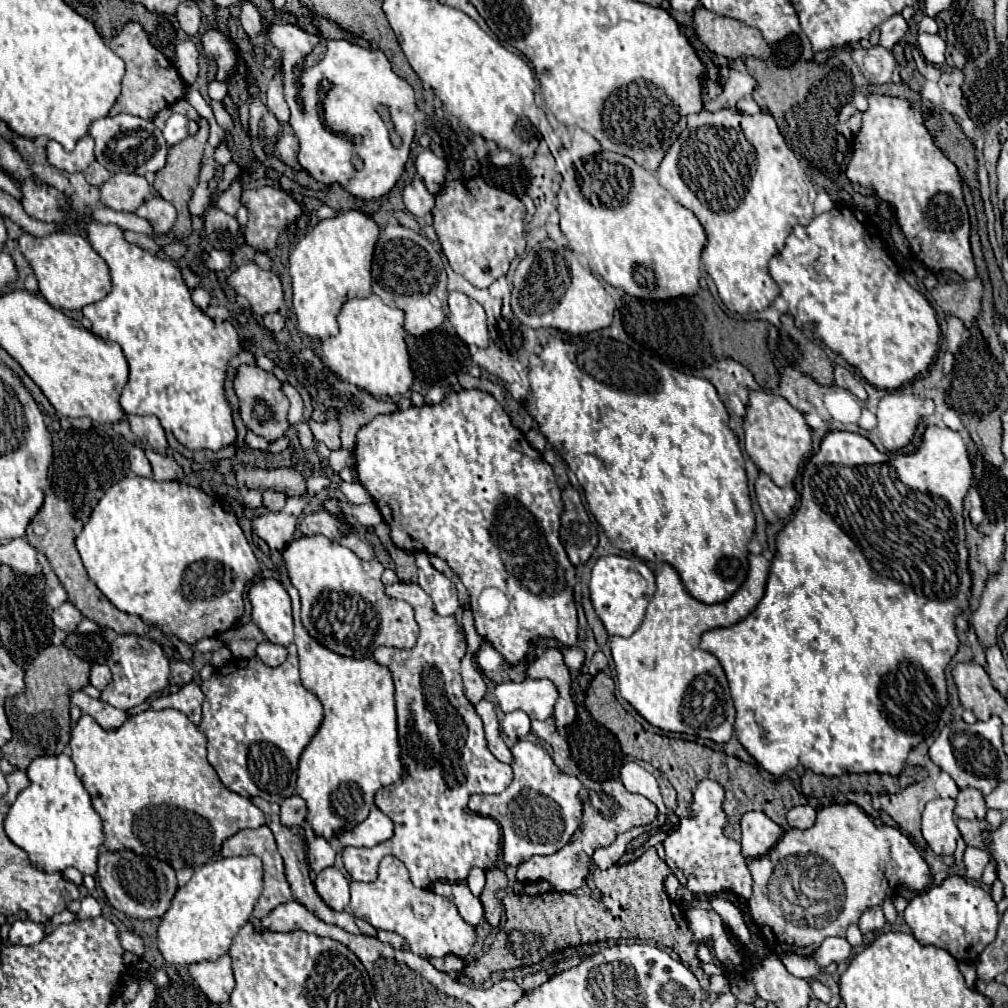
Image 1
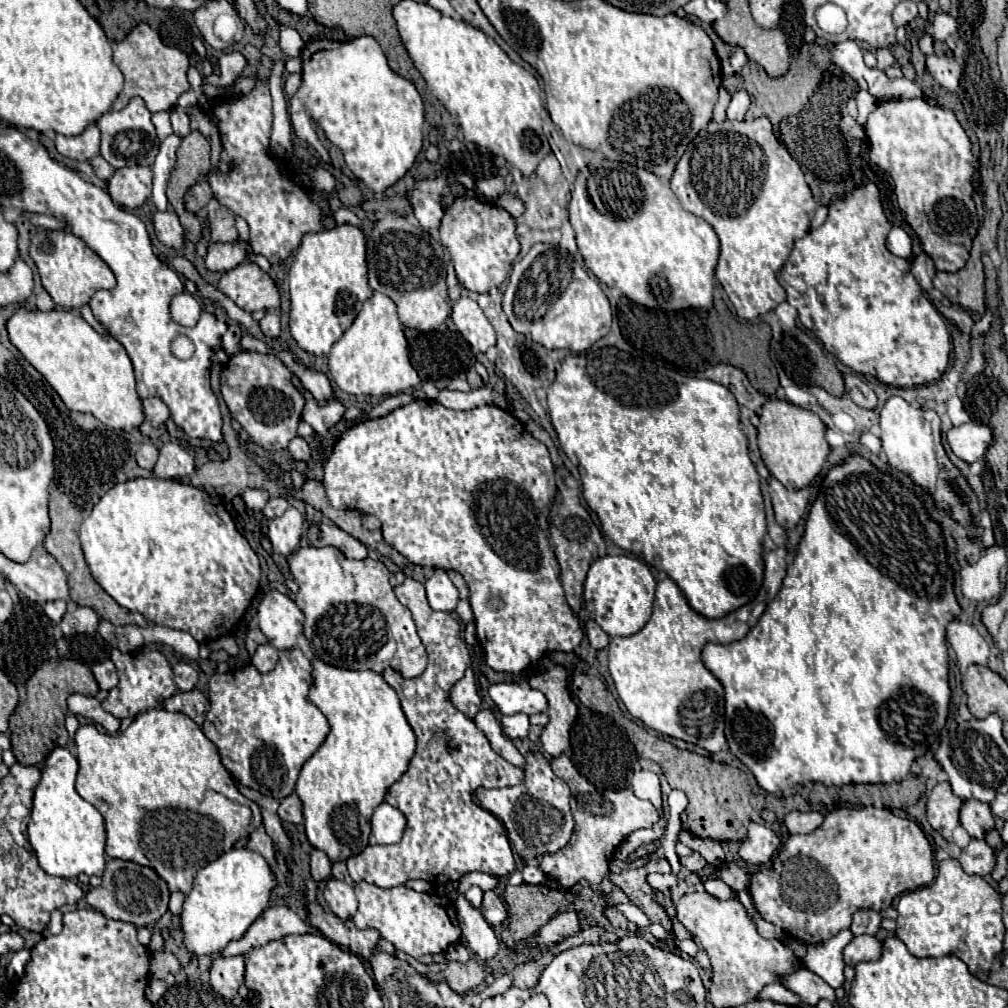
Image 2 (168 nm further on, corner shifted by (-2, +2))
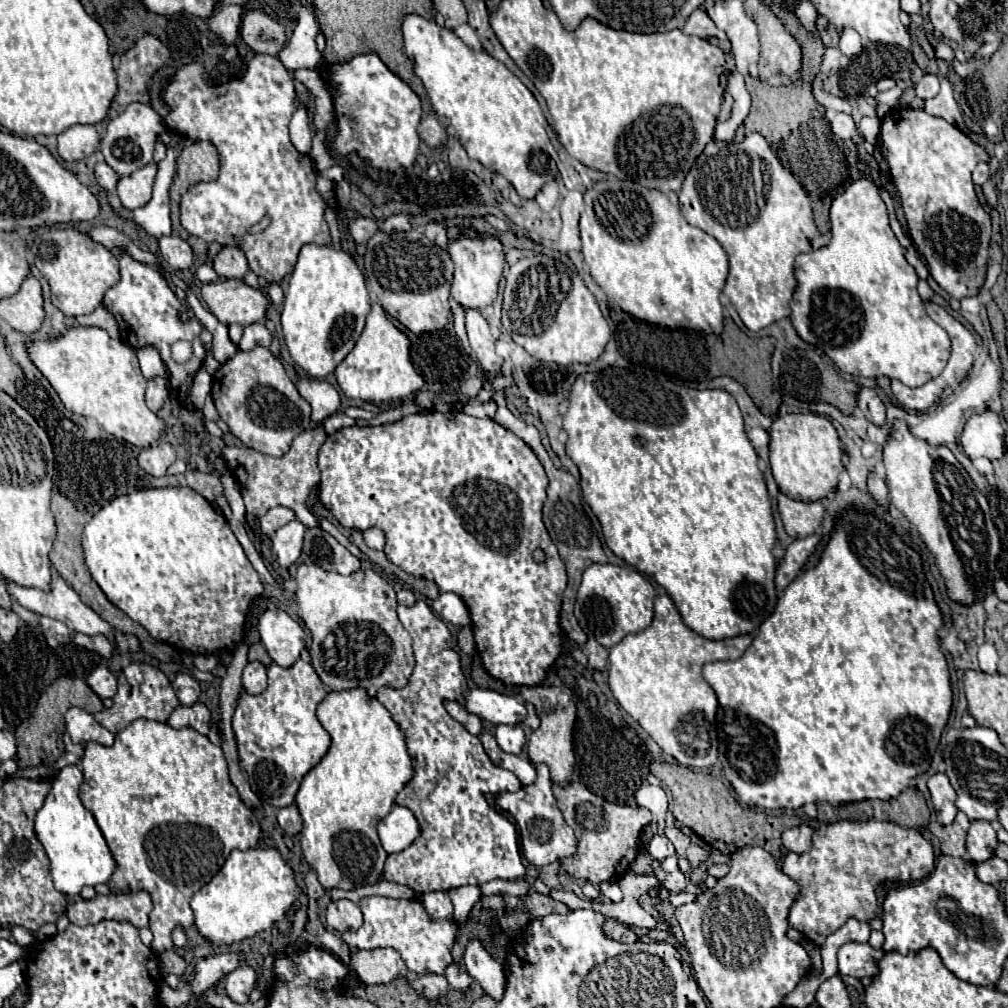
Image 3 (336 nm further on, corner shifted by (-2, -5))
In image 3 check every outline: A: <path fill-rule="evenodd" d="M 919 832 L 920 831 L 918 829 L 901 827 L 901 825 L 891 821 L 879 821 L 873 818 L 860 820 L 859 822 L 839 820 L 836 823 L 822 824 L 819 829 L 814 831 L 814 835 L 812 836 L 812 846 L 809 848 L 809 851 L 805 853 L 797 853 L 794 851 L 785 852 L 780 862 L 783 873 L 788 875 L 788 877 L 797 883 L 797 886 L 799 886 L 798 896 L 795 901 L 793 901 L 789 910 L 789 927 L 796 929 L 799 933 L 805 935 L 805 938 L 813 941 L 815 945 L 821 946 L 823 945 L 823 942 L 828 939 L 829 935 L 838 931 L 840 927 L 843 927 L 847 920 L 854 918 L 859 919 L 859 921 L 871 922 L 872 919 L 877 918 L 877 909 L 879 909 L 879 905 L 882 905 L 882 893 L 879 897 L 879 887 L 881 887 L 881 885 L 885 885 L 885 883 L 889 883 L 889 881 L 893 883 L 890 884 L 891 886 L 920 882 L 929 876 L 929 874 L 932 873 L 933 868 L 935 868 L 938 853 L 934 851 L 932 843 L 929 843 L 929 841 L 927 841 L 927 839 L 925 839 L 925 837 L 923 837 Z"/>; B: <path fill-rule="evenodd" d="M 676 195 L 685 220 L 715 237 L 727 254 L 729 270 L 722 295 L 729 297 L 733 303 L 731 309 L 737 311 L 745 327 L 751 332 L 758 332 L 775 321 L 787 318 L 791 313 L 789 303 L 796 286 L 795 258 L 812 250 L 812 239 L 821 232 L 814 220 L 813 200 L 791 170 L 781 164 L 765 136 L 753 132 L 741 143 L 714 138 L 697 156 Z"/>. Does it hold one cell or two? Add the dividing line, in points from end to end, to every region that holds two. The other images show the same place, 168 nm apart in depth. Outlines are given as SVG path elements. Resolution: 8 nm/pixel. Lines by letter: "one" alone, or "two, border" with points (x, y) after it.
A: one
B: one

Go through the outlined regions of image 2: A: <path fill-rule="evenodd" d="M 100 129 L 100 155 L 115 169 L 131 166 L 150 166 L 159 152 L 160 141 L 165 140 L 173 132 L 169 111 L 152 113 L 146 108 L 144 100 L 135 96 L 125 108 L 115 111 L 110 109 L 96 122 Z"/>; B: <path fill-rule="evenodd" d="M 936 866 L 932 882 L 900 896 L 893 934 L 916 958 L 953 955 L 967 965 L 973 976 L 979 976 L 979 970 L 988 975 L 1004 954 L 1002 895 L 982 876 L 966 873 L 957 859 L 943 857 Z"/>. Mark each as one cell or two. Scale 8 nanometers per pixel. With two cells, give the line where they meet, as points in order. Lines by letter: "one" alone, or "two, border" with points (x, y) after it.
A: two, border (152, 113), (151, 122), (156, 136), (160, 140)
B: one

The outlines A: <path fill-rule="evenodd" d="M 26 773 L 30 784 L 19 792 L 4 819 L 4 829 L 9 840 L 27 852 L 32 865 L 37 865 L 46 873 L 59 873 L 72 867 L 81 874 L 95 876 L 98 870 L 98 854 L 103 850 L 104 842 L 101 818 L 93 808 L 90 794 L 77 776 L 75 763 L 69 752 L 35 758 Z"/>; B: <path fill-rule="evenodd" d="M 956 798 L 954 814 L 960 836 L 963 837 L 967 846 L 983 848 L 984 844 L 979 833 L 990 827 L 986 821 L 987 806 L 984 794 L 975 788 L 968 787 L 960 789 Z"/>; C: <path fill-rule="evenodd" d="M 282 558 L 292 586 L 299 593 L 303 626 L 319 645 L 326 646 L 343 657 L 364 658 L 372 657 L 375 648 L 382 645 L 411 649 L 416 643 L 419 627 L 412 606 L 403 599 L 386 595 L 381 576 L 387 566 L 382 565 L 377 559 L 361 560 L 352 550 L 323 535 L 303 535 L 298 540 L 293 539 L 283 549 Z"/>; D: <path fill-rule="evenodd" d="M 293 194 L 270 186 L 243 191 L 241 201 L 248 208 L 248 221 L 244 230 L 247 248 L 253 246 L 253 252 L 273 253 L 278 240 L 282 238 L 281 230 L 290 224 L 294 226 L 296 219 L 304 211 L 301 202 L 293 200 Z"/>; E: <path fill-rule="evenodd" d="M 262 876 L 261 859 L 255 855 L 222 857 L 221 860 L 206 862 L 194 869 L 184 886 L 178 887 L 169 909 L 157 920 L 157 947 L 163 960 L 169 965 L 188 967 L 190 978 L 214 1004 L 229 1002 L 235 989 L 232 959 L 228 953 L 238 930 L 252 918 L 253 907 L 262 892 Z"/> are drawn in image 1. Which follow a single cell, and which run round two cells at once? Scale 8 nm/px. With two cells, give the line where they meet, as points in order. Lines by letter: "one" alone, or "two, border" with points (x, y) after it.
A: one
B: two, border (956, 819), (958, 817), (985, 819)
C: one
D: one
E: two, border (227, 954), (225, 953), (212, 961), (198, 961), (187, 966)

